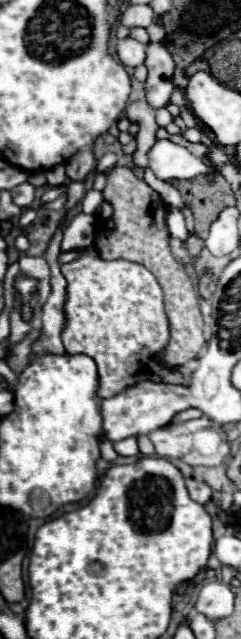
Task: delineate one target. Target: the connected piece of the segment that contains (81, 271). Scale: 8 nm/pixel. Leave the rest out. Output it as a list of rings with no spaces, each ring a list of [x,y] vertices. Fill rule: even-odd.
[[[87,250],[81,258],[69,262],[69,264],[63,264],[61,266],[61,272],[67,280],[67,298],[65,298],[65,328],[63,328],[63,334],[61,334],[61,340],[63,340],[63,346],[65,346],[65,352],[75,356],[75,354],[85,354],[89,358],[95,360],[97,364],[97,372],[99,372],[99,388],[97,388],[97,396],[99,398],[111,398],[119,392],[123,392],[125,388],[141,382],[141,380],[151,380],[151,382],[165,382],[165,384],[187,384],[187,380],[183,378],[183,374],[175,368],[169,368],[163,358],[165,358],[165,348],[169,344],[169,318],[165,314],[165,306],[163,306],[163,294],[161,294],[161,286],[159,282],[155,280],[155,276],[141,264],[137,262],[129,262],[129,260],[103,260],[99,258],[99,254],[95,250]]]

